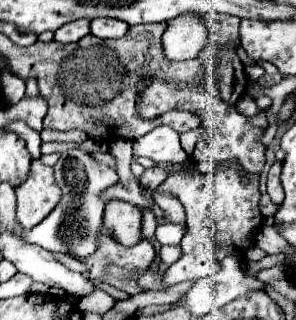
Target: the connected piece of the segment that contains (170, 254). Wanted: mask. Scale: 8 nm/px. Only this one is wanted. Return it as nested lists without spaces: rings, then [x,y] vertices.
[[[163,245],[161,251],[159,251],[159,255],[161,255],[161,261],[165,265],[171,265],[171,263],[175,263],[183,255],[183,251],[181,251],[179,245]]]

